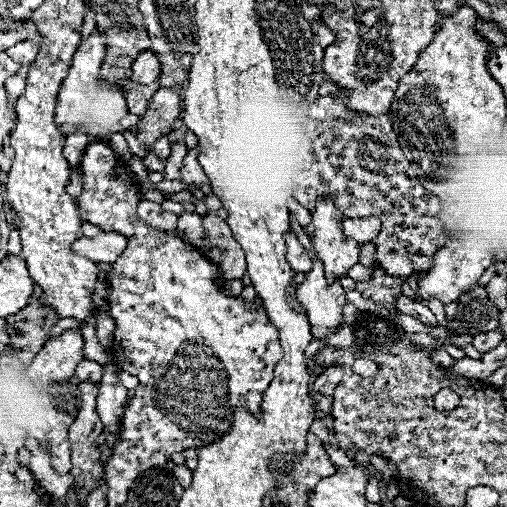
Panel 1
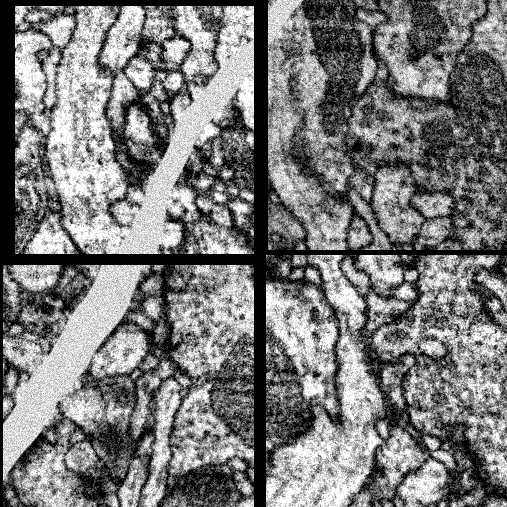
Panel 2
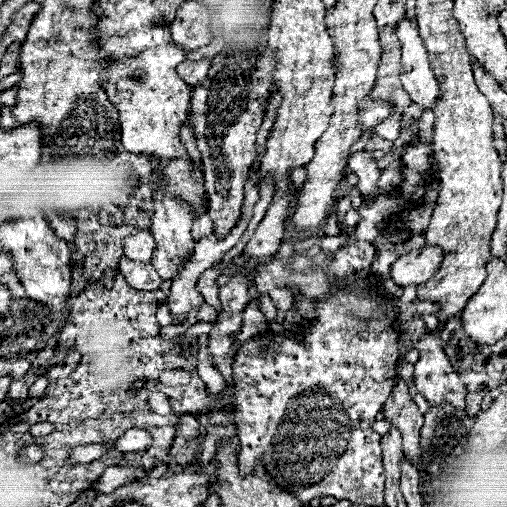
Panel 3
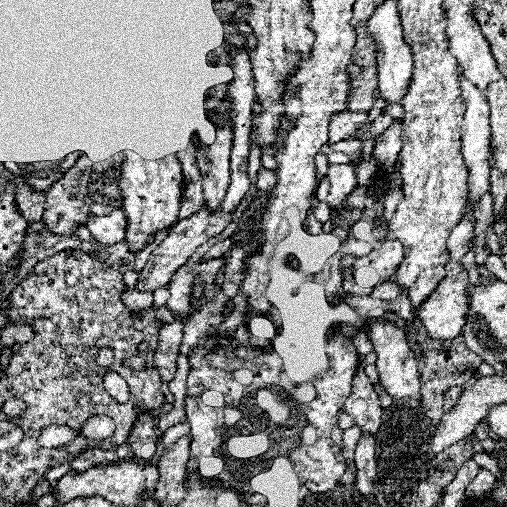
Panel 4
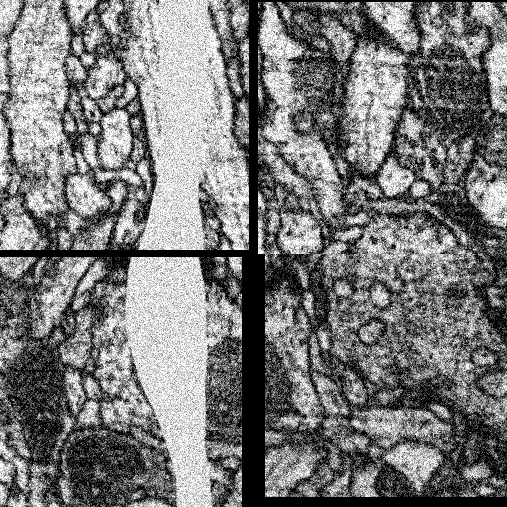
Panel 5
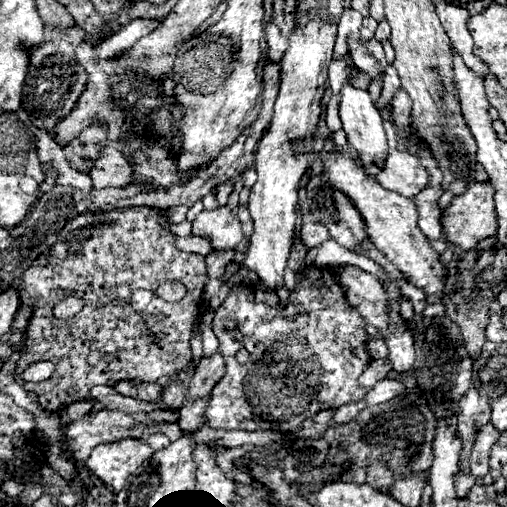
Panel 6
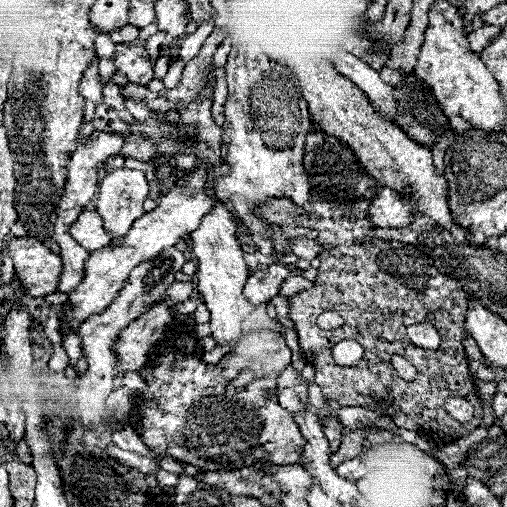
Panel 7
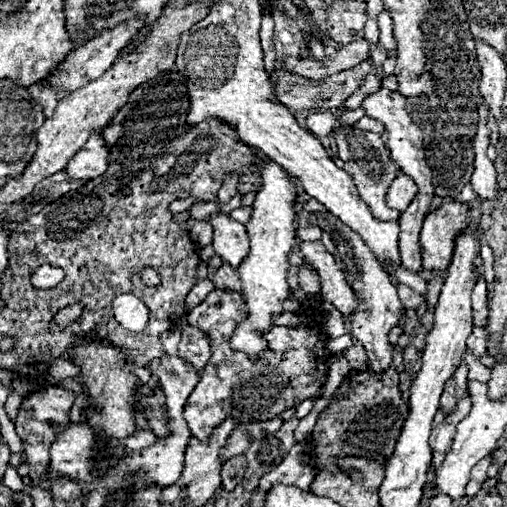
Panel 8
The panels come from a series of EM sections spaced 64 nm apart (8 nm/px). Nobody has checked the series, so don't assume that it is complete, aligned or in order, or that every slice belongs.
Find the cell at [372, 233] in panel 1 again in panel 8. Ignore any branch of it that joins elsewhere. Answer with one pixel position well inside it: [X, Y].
[90, 162]

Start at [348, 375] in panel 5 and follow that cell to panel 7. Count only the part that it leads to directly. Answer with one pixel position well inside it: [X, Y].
[332, 427]

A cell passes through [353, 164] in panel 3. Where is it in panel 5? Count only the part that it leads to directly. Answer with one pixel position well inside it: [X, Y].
[115, 145]

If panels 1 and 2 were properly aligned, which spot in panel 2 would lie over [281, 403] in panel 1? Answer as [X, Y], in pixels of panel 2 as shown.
[351, 389]

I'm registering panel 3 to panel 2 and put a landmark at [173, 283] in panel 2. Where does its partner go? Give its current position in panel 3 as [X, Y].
[394, 314]

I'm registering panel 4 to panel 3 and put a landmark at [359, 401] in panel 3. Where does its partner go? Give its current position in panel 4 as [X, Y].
[320, 396]

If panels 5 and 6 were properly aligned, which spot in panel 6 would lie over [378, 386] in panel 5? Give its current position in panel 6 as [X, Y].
[148, 387]

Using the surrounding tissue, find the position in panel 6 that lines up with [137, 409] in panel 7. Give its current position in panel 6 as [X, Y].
[356, 353]

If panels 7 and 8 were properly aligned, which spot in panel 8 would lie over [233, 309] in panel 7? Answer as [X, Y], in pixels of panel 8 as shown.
[259, 267]

